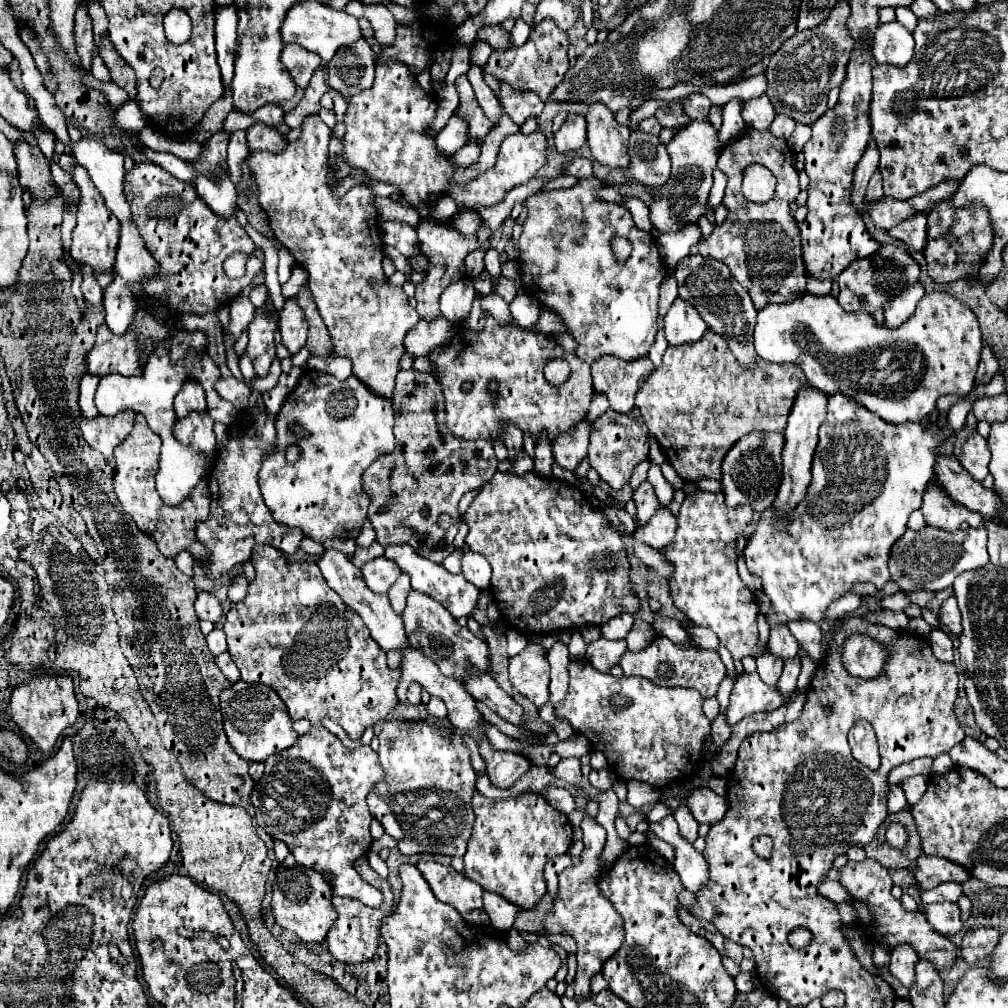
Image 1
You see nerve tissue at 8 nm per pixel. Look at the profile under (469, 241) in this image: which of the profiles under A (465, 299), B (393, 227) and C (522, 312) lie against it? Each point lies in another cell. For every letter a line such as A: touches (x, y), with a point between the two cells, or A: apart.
A: touches (445, 289)
B: touches (418, 239)
C: apart

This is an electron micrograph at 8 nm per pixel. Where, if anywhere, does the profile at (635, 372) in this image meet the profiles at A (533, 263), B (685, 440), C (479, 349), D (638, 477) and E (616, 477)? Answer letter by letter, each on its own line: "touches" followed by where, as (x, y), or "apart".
A: touches (618, 357)
B: touches (640, 387)
C: touches (591, 378)
D: apart
E: touches (621, 413)

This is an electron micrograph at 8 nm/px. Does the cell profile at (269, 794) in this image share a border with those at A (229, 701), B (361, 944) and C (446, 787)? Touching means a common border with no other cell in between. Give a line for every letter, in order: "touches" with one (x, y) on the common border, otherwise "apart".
A: touches (283, 750)
B: touches (368, 882)
C: touches (375, 785)

